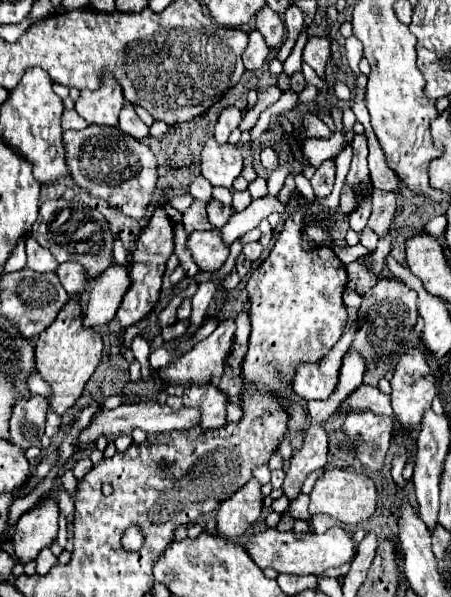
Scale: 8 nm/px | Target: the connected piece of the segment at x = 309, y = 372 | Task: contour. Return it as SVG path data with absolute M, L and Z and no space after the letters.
M358 316L354 318L352 326L348 328L348 332L344 332L344 336L336 342L336 346L324 356L324 360L316 362L316 364L298 364L298 370L292 378L292 390L304 398L304 400L326 400L336 384L338 384L338 370L342 366L342 358L348 352L354 334L358 330Z

